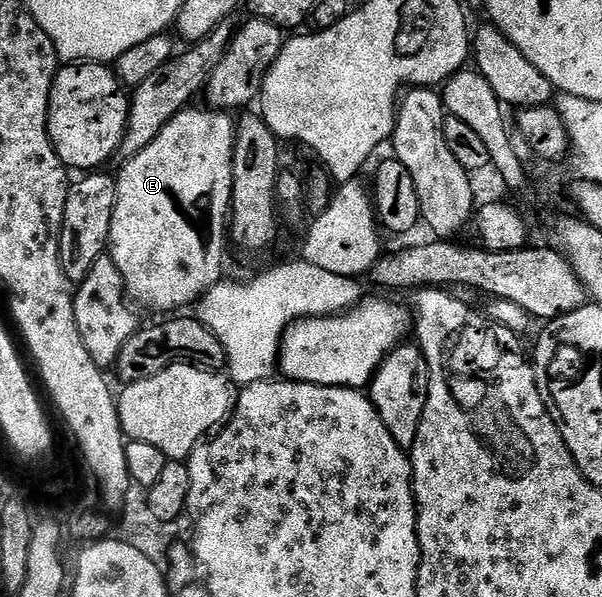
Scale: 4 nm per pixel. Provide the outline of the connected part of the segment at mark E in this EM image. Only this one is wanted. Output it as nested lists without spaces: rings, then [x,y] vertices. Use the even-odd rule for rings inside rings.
[[[187,106],[181,112],[177,112],[136,154],[132,159],[125,161],[121,166],[122,173],[116,176],[116,198],[114,199],[114,213],[112,214],[112,226],[110,227],[110,242],[108,245],[108,254],[114,259],[116,270],[120,270],[122,275],[122,285],[126,288],[126,295],[131,301],[139,300],[146,308],[151,308],[154,312],[166,312],[162,314],[174,314],[179,310],[186,310],[189,306],[197,305],[202,299],[203,294],[223,279],[222,259],[226,256],[226,240],[228,244],[228,217],[230,214],[230,199],[232,198],[232,150],[234,149],[234,130],[236,127],[233,119],[229,120],[227,113],[222,110],[211,110],[209,107],[194,108]]]

